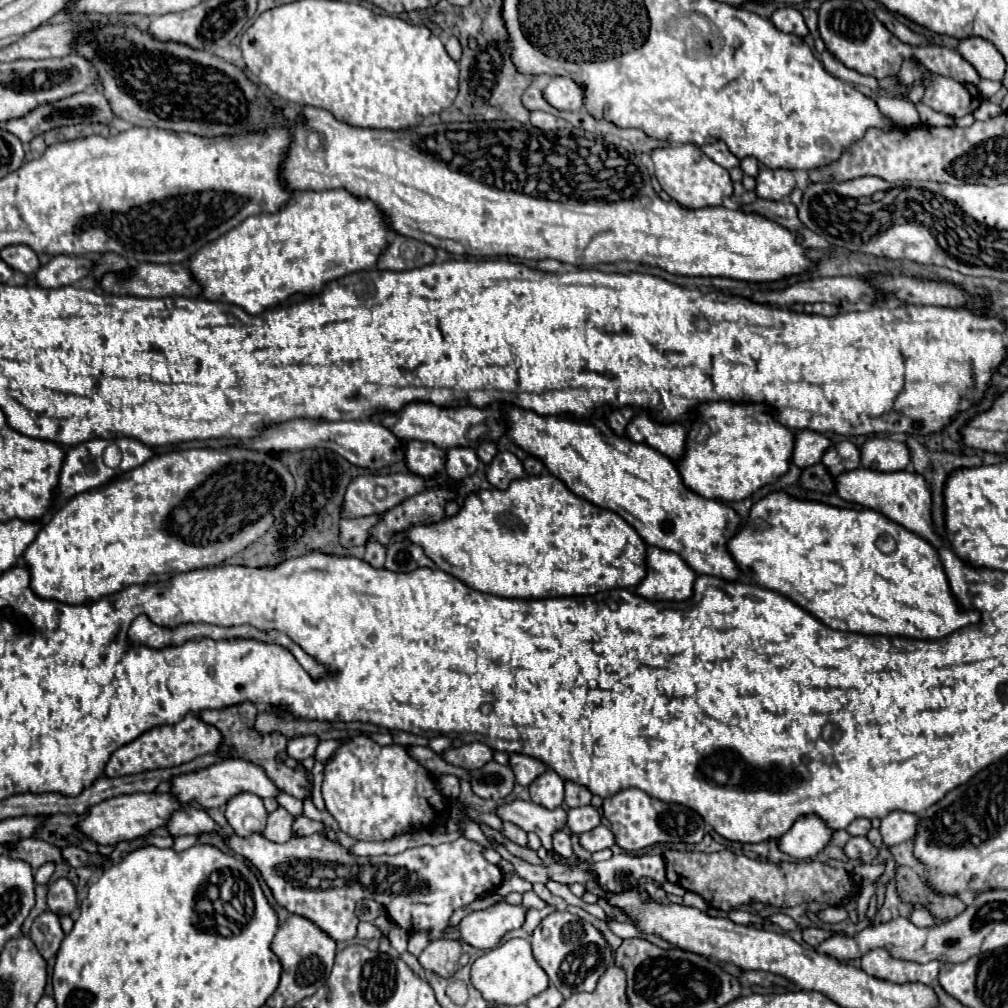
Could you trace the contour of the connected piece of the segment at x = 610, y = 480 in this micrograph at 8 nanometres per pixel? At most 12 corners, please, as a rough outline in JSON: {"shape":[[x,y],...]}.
{"shape":[[504,407],[572,493],[698,575],[740,581],[740,515],[600,419]]}

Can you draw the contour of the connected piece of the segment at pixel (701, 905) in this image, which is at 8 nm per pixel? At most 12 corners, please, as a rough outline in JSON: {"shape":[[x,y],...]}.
{"shape":[[686,891],[684,905],[696,907],[698,911],[706,911],[708,903],[692,893]]}

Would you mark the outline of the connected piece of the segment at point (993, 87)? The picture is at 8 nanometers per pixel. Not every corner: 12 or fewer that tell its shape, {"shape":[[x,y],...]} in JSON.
{"shape":[[982,79],[977,85],[983,98],[992,97],[999,91],[1000,82]]}

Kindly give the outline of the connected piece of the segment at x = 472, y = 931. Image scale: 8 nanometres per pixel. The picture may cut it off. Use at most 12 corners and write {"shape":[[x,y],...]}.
{"shape":[[496,903],[460,921],[462,941],[492,949],[526,919],[524,905]]}

